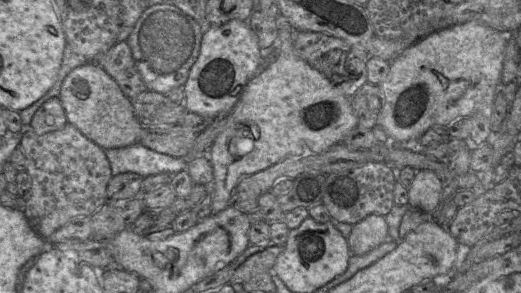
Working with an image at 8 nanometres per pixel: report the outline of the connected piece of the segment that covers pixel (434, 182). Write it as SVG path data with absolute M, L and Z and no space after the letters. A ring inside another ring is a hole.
M418 170L408 188L408 205L425 214L433 214L441 205L444 182L431 170Z

